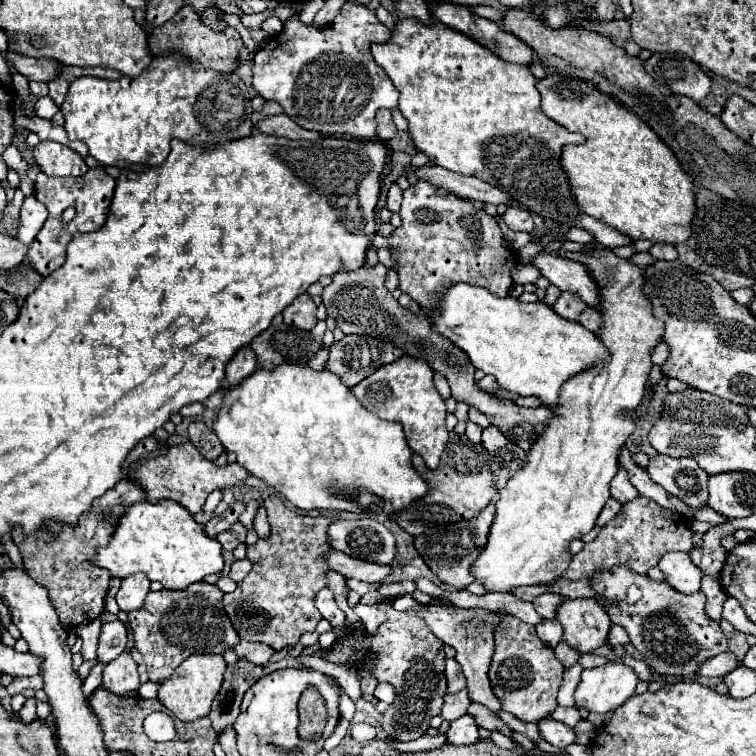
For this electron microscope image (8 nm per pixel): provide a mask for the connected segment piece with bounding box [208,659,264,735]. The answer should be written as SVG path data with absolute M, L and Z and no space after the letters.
M240 659L236 665L228 665L224 673L224 683L212 703L212 711L208 713L212 727L218 735L226 731L234 723L240 713L242 695L262 677L262 667Z

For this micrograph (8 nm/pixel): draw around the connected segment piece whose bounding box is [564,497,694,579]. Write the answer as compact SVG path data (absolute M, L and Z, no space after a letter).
M636 497L630 503L624 503L622 511L598 533L592 543L586 543L582 551L572 557L568 571L564 573L566 579L582 579L590 577L598 571L608 571L612 567L628 567L634 573L646 575L648 569L656 567L660 557L668 551L690 551L692 549L694 531L688 525L688 519L672 509L664 509L658 503Z

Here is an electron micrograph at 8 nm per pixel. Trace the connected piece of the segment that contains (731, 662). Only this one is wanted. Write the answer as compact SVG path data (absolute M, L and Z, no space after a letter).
M726 651L726 653L720 653L718 657L712 657L710 661L702 663L698 673L704 675L704 677L724 677L730 671L734 671L736 667L740 667L738 657L734 653L730 653L730 651Z

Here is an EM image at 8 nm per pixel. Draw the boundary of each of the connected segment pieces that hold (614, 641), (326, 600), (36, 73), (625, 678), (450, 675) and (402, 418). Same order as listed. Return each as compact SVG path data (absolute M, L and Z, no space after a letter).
M612 625L608 643L610 643L610 645L626 645L628 641L630 641L630 639L628 639L628 633L626 633L620 625Z
M328 587L320 589L314 601L316 601L316 607L322 613L322 617L328 619L332 623L332 627L344 627L346 615L344 615L344 611L338 609L338 605L334 601L334 595L332 595L332 591Z
M4 51L2 53L6 63L14 65L14 69L24 75L28 81L50 81L50 79L56 79L58 71L60 71L60 63L54 63L54 61L46 61L46 59L34 59L34 57L28 57L28 55L22 55L22 53L14 53L14 51Z
M608 661L602 667L584 669L574 693L576 707L594 713L608 713L634 695L638 681L634 669L624 663Z
M446 659L446 679L448 679L448 693L458 693L464 689L466 679L456 659Z
M404 355L398 361L382 365L378 371L368 375L364 381L352 387L352 393L376 417L400 423L412 451L418 453L430 469L438 467L440 455L448 443L448 429L444 425L446 407L442 395L434 387L434 371L424 361Z

